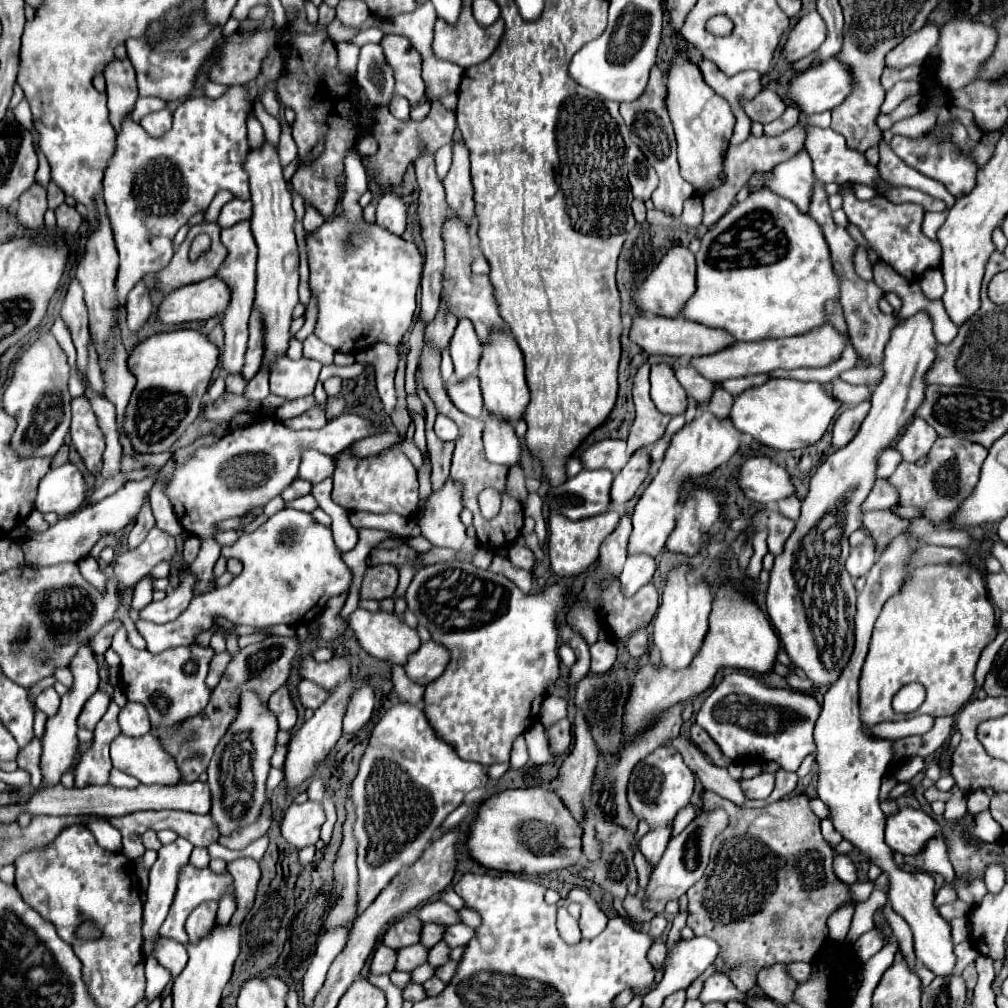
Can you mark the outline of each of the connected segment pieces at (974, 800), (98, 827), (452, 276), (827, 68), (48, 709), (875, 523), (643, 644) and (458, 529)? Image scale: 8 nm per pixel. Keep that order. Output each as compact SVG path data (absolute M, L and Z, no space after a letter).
M977 790L967 796L967 812L971 816L981 814L983 810L989 810L989 798L993 796L993 790Z
M89 818L87 822L83 822L83 826L93 832L99 846L103 846L105 850L113 850L113 852L121 850L121 832L117 828L113 828L109 824L109 820L105 820L105 818Z
M447 216L443 226L443 240L445 240L445 262L447 262L443 274L443 294L449 294L449 298L453 298L453 310L457 310L457 318L469 318L475 324L479 340L487 344L493 330L509 330L509 328L499 314L495 288L491 280L487 276L475 276L471 272L471 260L477 252L477 236L461 220Z
M829 58L829 62L809 68L791 80L787 102L793 102L805 114L817 114L839 106L853 86L849 66L837 58Z
M45 688L43 692L39 692L39 694L35 696L35 706L37 706L39 710L43 710L47 716L53 716L53 714L57 712L59 702L61 702L61 698L59 698L59 694L55 692L55 688Z
M871 510L863 514L863 526L869 530L871 538L875 540L875 546L879 550L885 550L895 536L907 530L909 520L901 518L893 510Z
M637 630L635 634L631 634L625 642L625 648L627 652L633 656L633 658L641 658L643 654L647 654L647 632L645 630Z
M449 478L445 486L439 492L433 492L425 504L423 518L419 518L421 536L425 536L433 546L475 556L479 542L467 538L465 526L459 520L461 510L461 490L457 490Z

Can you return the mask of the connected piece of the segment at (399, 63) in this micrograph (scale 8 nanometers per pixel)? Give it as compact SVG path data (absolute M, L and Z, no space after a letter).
M389 34L383 38L383 50L387 54L389 66L395 70L397 94L405 96L411 106L423 98L423 78L421 78L421 56L405 36Z

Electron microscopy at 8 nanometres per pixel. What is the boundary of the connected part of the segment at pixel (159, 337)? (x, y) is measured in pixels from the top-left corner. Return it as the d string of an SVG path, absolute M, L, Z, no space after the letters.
M183 328L155 334L133 348L129 368L133 368L133 374L137 376L137 386L129 402L125 432L137 452L157 454L169 450L187 426L195 422L217 362L219 346L199 330Z

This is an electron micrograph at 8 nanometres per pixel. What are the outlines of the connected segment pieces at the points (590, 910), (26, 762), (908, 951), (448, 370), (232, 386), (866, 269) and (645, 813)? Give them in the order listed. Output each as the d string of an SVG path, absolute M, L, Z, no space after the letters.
M573 888L567 901L578 901L581 903L581 918L579 918L579 928L583 938L595 938L599 932L605 930L607 926L607 916L601 912L599 904L584 890Z
M37 738L31 740L31 744L27 744L25 748L19 750L17 754L17 766L25 772L31 774L31 782L37 788L41 782L41 772L39 772L39 758L41 758L41 744Z
M889 906L883 908L883 916L885 916L885 922L891 926L895 938L901 942L901 954L903 954L905 964L909 964L909 970L915 972L917 960L915 960L915 952L913 952L913 934L911 934L909 926Z
M449 346L445 348L445 352L442 353L442 359L440 364L441 376L443 380L451 380L451 374L453 374L453 362L451 354L449 354Z
M229 376L227 378L227 388L233 392L233 394L243 394L245 392L245 386L247 386L247 380L243 376Z
M859 246L857 248L857 258L855 260L855 270L857 274L863 278L863 280L873 280L873 264L869 262L869 256L867 256L867 248Z
M657 748L633 768L629 780L629 804L633 806L637 818L645 818L651 828L671 824L677 812L689 804L689 798L693 794L693 782L695 776L689 766L685 766L681 754L677 754L673 748Z

